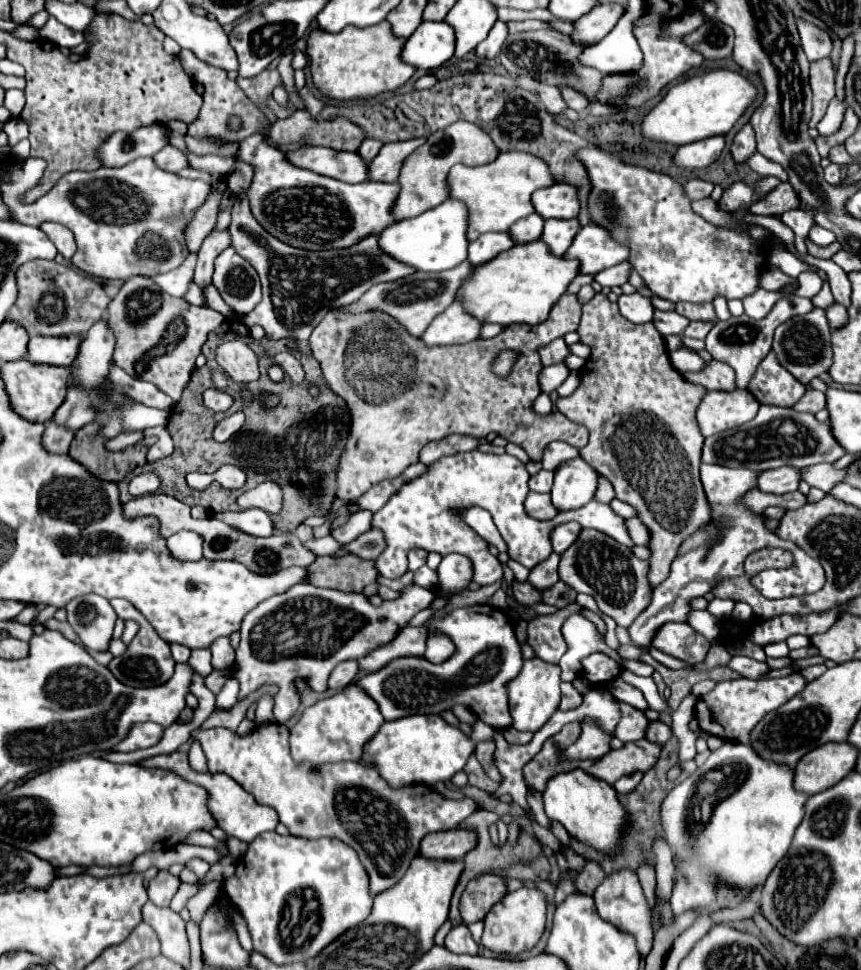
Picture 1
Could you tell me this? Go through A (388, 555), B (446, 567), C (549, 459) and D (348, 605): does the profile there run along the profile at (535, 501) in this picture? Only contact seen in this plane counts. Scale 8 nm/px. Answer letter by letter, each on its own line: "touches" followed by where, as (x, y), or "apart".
A: touches (530, 515)
B: apart
C: apart
D: apart

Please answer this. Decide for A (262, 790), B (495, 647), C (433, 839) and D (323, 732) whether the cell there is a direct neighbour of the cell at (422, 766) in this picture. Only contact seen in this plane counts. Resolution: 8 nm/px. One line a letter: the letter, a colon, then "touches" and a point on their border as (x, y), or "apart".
A: touches (387, 783)
B: touches (412, 714)
C: apart
D: touches (368, 740)

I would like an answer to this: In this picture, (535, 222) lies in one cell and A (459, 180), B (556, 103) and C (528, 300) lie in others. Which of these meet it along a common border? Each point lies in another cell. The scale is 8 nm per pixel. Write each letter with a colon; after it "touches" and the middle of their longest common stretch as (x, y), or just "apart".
A: touches (518, 220)
B: apart
C: touches (527, 241)

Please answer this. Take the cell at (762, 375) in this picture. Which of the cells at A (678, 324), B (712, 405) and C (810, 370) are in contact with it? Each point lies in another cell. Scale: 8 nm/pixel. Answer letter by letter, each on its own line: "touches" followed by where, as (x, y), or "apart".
A: apart
B: touches (753, 395)
C: touches (785, 369)

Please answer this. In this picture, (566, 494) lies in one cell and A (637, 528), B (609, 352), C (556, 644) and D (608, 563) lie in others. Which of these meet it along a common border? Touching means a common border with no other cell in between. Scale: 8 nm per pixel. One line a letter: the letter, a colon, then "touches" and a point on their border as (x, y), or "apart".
A: apart
B: touches (589, 464)
C: apart
D: apart

